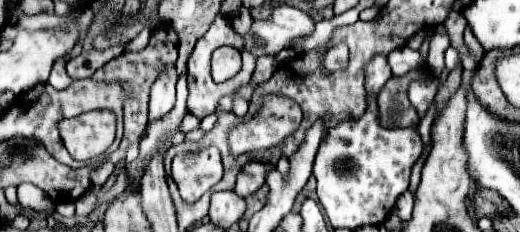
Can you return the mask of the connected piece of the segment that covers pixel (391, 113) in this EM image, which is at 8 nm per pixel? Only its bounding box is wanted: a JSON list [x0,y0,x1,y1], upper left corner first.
[378,65,432,127]

